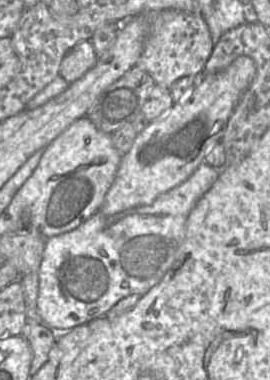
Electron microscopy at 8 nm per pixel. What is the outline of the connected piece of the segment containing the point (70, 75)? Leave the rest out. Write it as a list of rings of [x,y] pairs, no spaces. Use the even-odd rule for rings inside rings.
[[[90,40],[81,41],[76,44],[63,58],[59,74],[69,84],[80,79],[98,61],[93,45]]]

